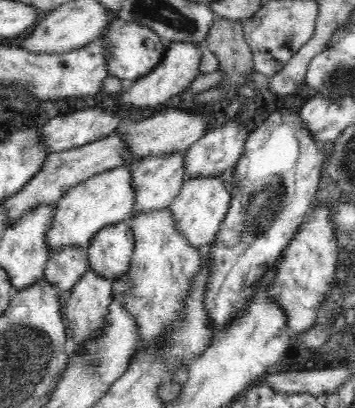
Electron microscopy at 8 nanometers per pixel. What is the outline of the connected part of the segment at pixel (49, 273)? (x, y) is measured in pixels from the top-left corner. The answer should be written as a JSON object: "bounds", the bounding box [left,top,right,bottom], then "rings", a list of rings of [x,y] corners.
{"bounds":[44,245,88,293],"rings":[[[68,245],[49,255],[44,277],[55,289],[59,289],[58,293],[70,292],[88,268],[87,251]]]}

